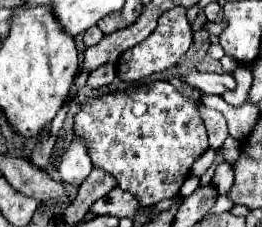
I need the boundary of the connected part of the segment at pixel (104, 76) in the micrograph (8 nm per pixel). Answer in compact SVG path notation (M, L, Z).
M104 64L104 66L100 66L98 70L90 72L86 86L88 86L88 88L106 86L106 84L110 84L110 82L114 80L114 76L116 76L116 64Z

